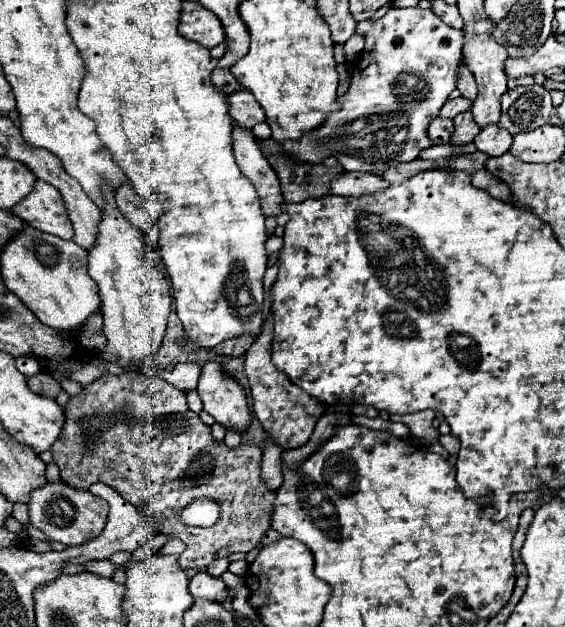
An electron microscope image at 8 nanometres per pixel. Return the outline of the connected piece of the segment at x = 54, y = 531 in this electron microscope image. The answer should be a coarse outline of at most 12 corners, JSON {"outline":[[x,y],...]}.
{"outline":[[63,480],[31,492],[29,524],[77,546],[99,536],[105,500]]}

